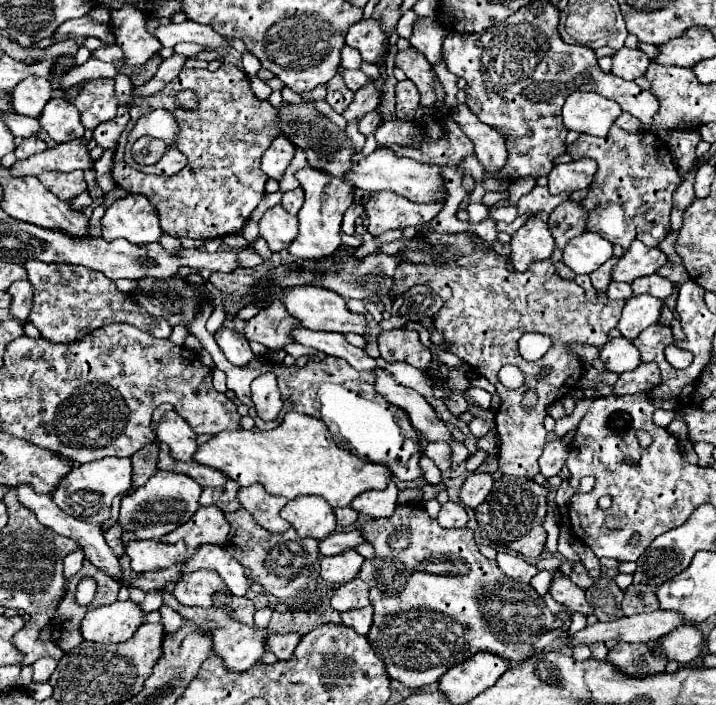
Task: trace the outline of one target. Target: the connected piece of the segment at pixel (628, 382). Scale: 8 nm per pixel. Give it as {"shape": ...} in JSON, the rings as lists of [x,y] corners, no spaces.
{"shape":[[[642,362],[636,370],[620,374],[620,378],[614,384],[614,396],[626,396],[626,394],[638,394],[648,392],[652,386],[660,382],[660,372],[654,362]]]}

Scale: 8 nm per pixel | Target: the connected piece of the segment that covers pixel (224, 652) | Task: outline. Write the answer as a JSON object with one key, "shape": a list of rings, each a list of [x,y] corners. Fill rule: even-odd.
{"shape":[[[160,590],[162,594],[162,604],[170,606],[174,612],[178,612],[184,620],[190,620],[196,628],[208,632],[212,636],[212,654],[220,656],[224,660],[224,666],[228,672],[244,672],[248,670],[254,662],[258,662],[258,658],[262,654],[266,654],[264,650],[264,638],[266,634],[270,634],[266,628],[264,630],[256,630],[256,626],[240,626],[240,622],[228,618],[228,610],[224,608],[188,608],[188,606],[182,606],[172,592],[168,590]]]}

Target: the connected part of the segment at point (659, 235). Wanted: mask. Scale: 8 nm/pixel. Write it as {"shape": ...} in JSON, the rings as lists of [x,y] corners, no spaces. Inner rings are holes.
{"shape":[[[612,126],[602,138],[580,134],[580,138],[568,146],[568,154],[572,160],[588,156],[598,162],[596,178],[582,201],[588,210],[586,232],[596,232],[608,242],[620,244],[624,250],[630,248],[634,238],[646,246],[658,246],[666,238],[670,232],[672,194],[682,180],[676,174],[676,166],[664,140],[646,130],[628,134],[618,126]]]}

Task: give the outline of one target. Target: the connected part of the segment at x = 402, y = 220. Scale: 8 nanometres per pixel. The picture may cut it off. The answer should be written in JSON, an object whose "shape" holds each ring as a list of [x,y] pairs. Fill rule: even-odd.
{"shape":[[[372,192],[364,204],[368,214],[368,232],[372,236],[378,236],[386,230],[426,224],[434,220],[442,208],[444,200],[418,204],[392,192]]]}

